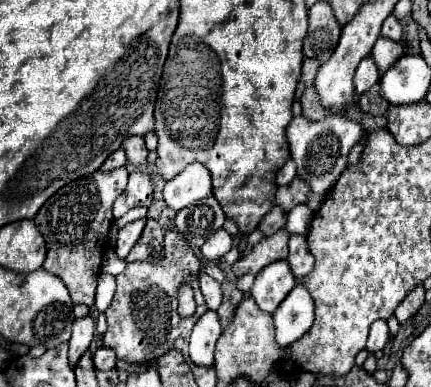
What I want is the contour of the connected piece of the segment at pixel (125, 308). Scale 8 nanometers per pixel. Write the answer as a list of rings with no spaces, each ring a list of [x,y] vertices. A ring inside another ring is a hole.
[[[167,230],[163,264],[159,266],[147,264],[147,262],[127,264],[125,270],[117,276],[115,298],[105,310],[107,332],[103,334],[103,344],[113,348],[117,358],[125,362],[153,362],[161,354],[169,352],[171,348],[179,348],[187,358],[189,334],[193,330],[193,324],[197,322],[197,316],[201,316],[207,310],[207,304],[203,300],[199,282],[197,282],[199,264],[201,260],[195,256],[195,252],[185,242],[185,238],[181,238],[177,230]],[[181,282],[191,284],[195,290],[197,310],[189,318],[183,318],[177,314],[177,286]]]

